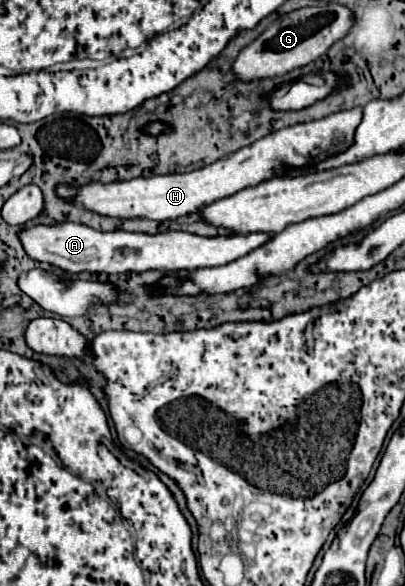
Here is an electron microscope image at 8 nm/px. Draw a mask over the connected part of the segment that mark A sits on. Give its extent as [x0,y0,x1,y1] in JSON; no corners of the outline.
[19,223,267,273]

